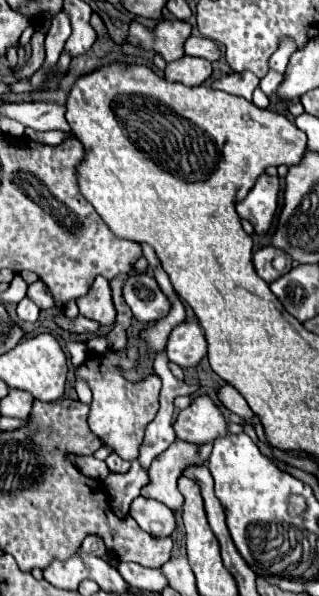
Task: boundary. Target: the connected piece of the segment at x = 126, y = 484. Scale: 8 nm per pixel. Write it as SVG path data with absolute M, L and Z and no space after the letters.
M137 460L131 462L129 472L125 474L109 474L105 478L105 488L111 496L111 506L115 510L115 514L125 516L129 512L129 504L133 502L133 498L139 496L139 490L149 482L147 470L141 468L141 464Z

